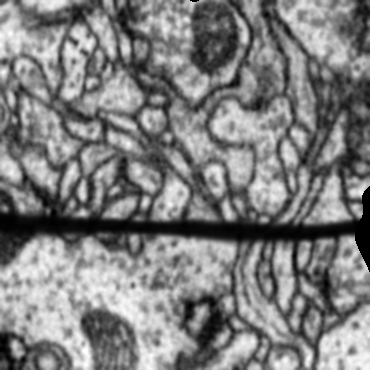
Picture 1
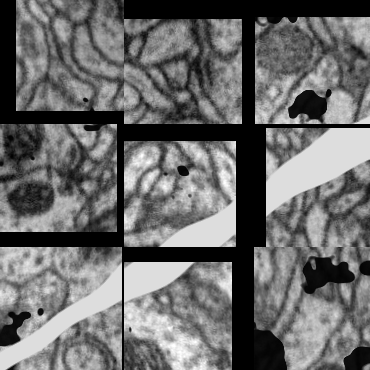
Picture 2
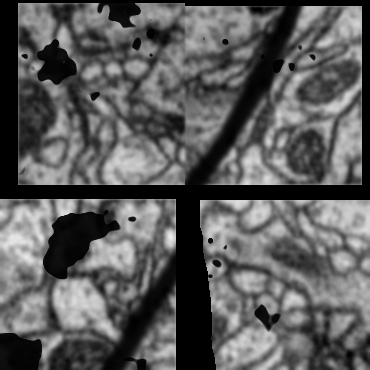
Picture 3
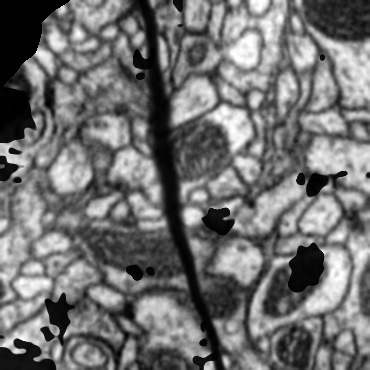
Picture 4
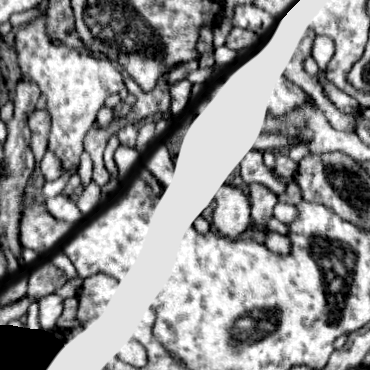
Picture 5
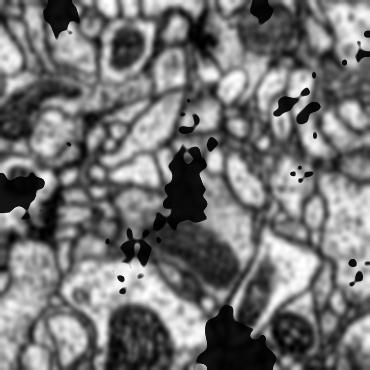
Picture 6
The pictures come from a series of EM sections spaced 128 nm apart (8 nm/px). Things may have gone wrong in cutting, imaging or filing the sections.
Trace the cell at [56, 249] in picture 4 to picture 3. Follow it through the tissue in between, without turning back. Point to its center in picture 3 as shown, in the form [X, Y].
[253, 282]

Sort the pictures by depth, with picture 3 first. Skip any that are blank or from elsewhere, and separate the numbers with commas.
3, 4, 6, 2, 1, 5

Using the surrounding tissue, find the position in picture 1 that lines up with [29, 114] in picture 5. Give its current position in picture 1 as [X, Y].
[304, 149]

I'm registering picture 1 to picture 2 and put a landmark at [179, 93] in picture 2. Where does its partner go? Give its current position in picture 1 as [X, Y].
[157, 123]

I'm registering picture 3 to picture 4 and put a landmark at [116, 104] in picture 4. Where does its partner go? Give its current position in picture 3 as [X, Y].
[155, 128]

